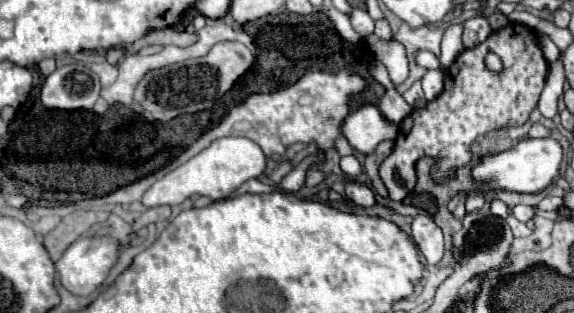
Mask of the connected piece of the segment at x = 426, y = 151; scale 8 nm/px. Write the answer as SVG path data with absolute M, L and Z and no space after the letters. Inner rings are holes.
M509 22L509 26L495 30L479 46L461 52L445 72L443 94L433 102L427 102L423 108L415 108L413 114L403 120L401 130L395 138L393 152L379 166L379 176L389 190L389 198L401 202L407 194L413 192L417 184L415 162L419 158L433 158L435 164L431 168L431 178L437 184L445 184L455 176L455 170L459 166L471 160L471 144L479 136L501 130L505 126L523 126L537 106L547 72L549 64L543 56L535 32L517 22ZM487 52L493 52L501 58L501 72L491 72L485 66ZM395 172L405 180L403 186L395 182Z

